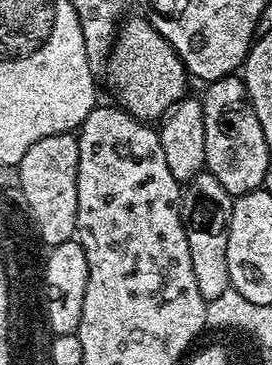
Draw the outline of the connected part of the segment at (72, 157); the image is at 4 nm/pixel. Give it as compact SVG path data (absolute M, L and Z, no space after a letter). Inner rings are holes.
M74 133L45 136L21 156L17 167L17 187L24 194L36 221L36 232L44 246L50 248L75 238L77 228L77 164L79 139Z

